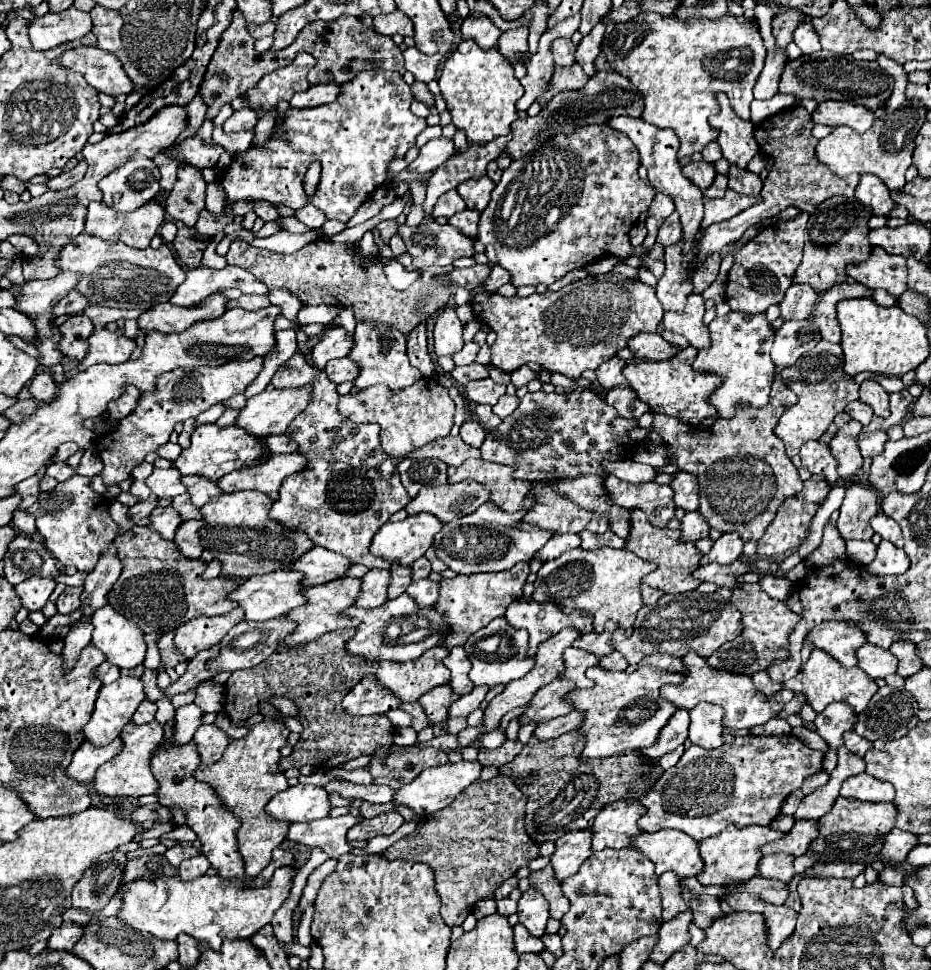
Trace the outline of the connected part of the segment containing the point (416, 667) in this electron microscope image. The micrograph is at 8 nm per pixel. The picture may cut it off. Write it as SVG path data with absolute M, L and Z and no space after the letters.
M431 648L413 662L381 662L375 676L403 702L417 702L425 692L449 682L449 670L443 664L447 654L447 648Z

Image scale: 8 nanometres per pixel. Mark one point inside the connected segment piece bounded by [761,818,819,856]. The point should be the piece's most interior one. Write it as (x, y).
(796, 842)

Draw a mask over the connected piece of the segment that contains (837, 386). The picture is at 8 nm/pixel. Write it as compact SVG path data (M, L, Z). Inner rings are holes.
M825 340L817 342L817 346L801 356L797 364L783 368L781 378L799 396L799 402L779 418L779 424L775 428L775 434L785 442L785 452L791 458L799 454L799 448L807 440L819 440L833 424L833 418L843 412L849 402L857 400L859 384L843 370L841 344L829 344Z

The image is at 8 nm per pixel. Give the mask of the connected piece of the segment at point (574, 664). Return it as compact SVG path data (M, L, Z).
M567 648L565 650L565 678L571 678L577 688L591 688L591 680L585 676L585 670L591 666L599 664L599 656L593 656L585 650L577 650L577 648Z

